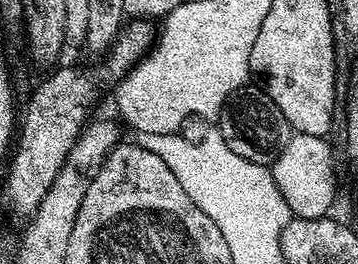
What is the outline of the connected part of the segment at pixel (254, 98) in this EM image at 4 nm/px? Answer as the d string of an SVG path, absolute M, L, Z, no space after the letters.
M251 87L237 89L223 103L223 109L217 117L217 131L221 138L225 138L225 146L229 146L233 154L241 154L241 158L249 158L249 162L270 165L292 137L293 129L285 114L277 110L277 102L273 102L273 98L269 98L269 94L263 91L262 87Z

